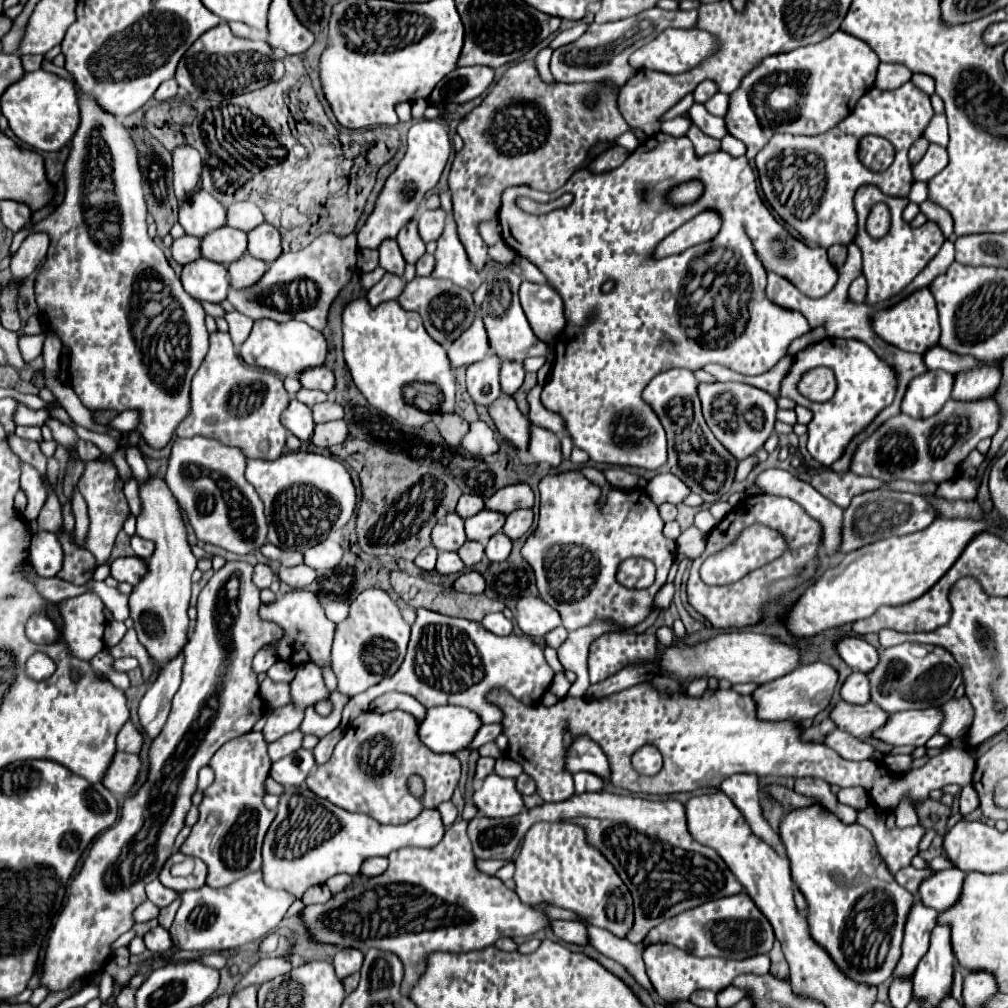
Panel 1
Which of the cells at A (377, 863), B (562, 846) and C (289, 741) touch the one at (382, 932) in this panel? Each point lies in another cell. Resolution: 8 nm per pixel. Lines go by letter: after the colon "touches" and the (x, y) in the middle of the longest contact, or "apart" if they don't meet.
A: touches (377, 875)
B: touches (524, 902)
C: apart

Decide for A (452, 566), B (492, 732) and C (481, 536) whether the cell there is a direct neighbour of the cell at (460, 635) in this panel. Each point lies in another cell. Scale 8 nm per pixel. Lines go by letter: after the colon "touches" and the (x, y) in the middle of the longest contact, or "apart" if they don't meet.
A: apart
B: touches (491, 723)
C: apart

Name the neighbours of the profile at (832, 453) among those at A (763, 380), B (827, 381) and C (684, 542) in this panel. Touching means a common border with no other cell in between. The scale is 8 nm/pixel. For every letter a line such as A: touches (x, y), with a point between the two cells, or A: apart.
A: touches (785, 375)
B: touches (821, 401)
C: apart

